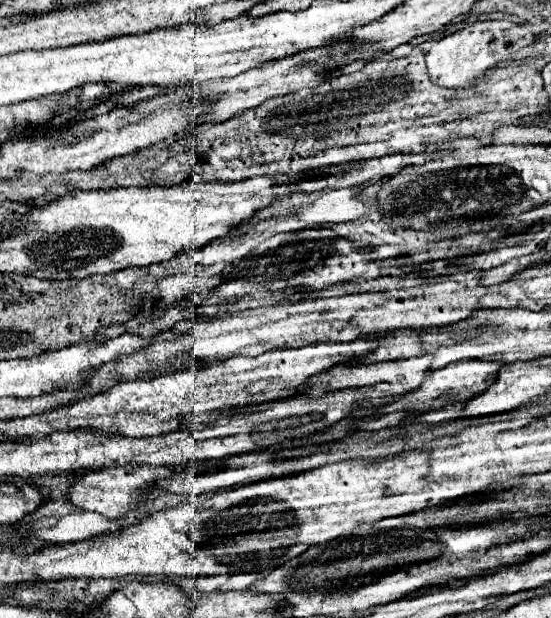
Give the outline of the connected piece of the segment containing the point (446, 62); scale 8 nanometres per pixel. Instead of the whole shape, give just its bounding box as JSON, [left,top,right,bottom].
[412,20,535,89]

